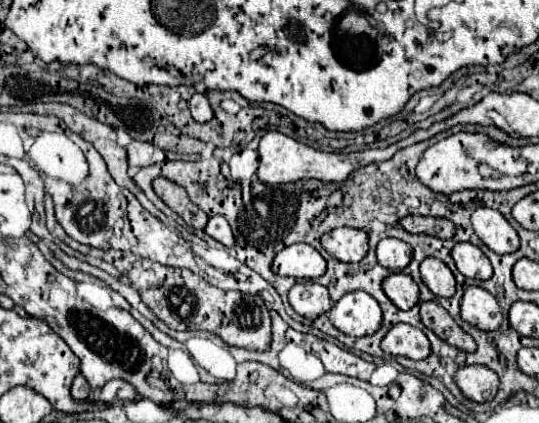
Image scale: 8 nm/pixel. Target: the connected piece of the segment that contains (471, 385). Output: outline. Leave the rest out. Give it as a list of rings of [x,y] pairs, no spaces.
[[[461,366],[455,372],[455,382],[465,398],[473,402],[491,402],[499,390],[499,376],[485,366]]]

